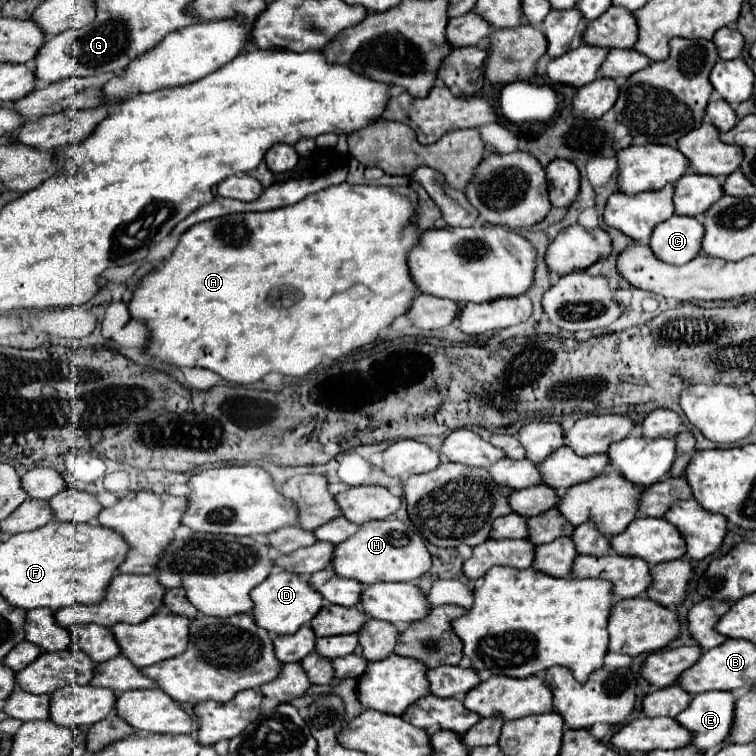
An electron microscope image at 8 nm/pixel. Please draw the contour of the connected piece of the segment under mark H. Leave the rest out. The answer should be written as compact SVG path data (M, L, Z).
M395 518L365 522L357 534L341 542L333 550L333 572L341 578L353 578L361 584L375 582L415 582L431 568L431 554L425 548L425 540L413 526L407 526Z

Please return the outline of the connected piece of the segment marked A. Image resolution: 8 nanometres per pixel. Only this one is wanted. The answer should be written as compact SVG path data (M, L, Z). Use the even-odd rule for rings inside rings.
M343 182L337 186L329 186L317 194L309 194L307 198L303 198L293 206L267 210L267 212L229 214L223 218L195 224L179 238L179 244L171 254L171 258L165 260L157 270L153 270L141 280L139 288L135 290L129 302L129 312L133 318L143 318L145 324L149 326L151 332L149 354L171 366L209 368L233 384L253 384L263 380L263 376L269 372L277 372L283 376L305 376L315 366L319 366L325 358L337 360L355 348L375 342L383 328L387 328L397 316L407 314L413 298L417 296L417 286L411 280L407 256L421 238L417 230L413 230L411 226L411 236L407 240L407 222L411 224L413 216L415 216L415 206L411 204L411 200L389 186Z

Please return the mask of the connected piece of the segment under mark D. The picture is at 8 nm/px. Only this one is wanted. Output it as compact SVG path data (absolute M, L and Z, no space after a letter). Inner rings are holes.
M285 570L269 574L259 586L251 590L253 600L253 620L259 628L265 628L271 634L295 634L303 624L311 622L311 618L321 610L323 596L317 594L309 582L303 582L297 574L289 574Z

